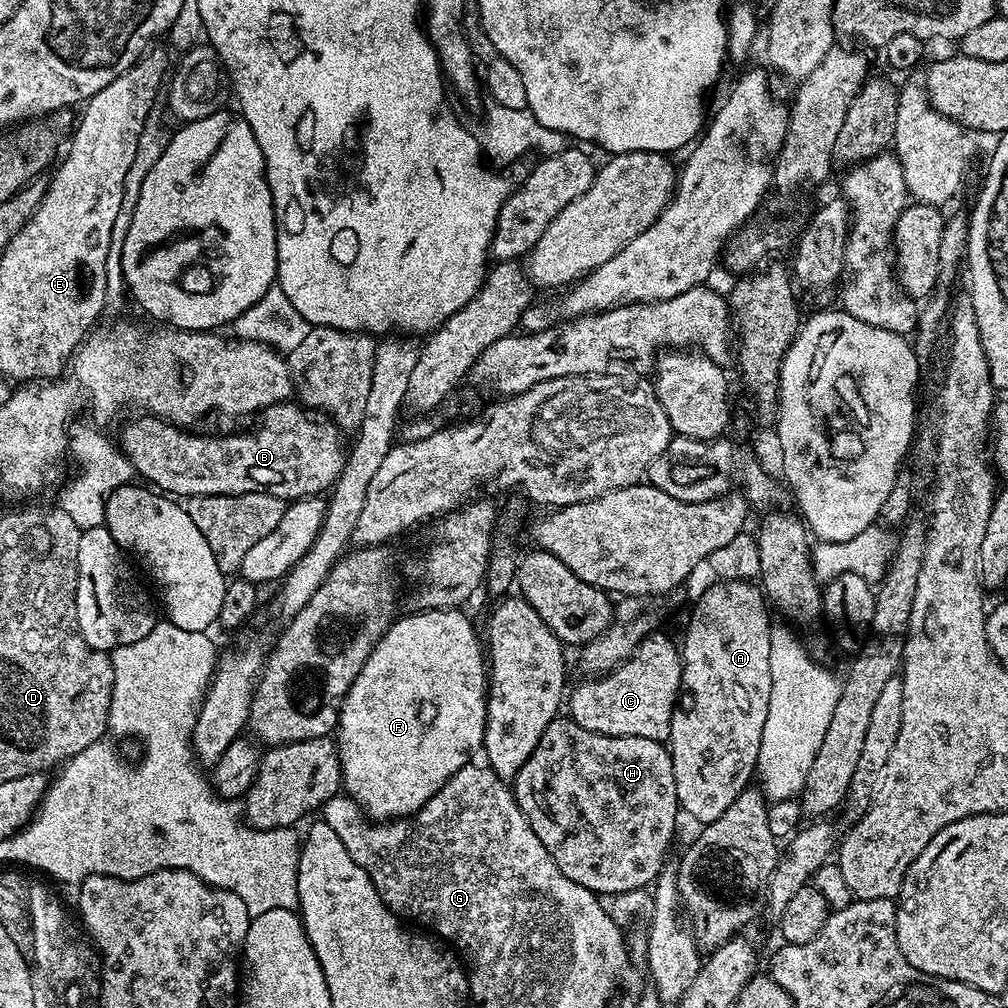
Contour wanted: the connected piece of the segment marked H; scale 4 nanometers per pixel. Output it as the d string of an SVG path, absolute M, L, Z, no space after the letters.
M557 718L546 726L534 754L514 781L514 795L530 822L538 842L554 858L558 870L578 886L597 894L647 889L661 872L676 832L676 812L681 811L674 786L671 751L650 738L622 738L594 734L570 718Z

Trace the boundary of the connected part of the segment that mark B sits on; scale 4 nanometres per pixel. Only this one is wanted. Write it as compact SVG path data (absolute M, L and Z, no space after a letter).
M296 402L275 404L259 413L256 425L237 436L195 436L187 427L170 424L159 416L140 414L120 432L119 447L137 473L145 476L149 485L176 498L190 496L237 496L251 492L268 492L286 502L302 500L305 496L327 493L344 469L345 437L342 429L325 412L309 410Z

